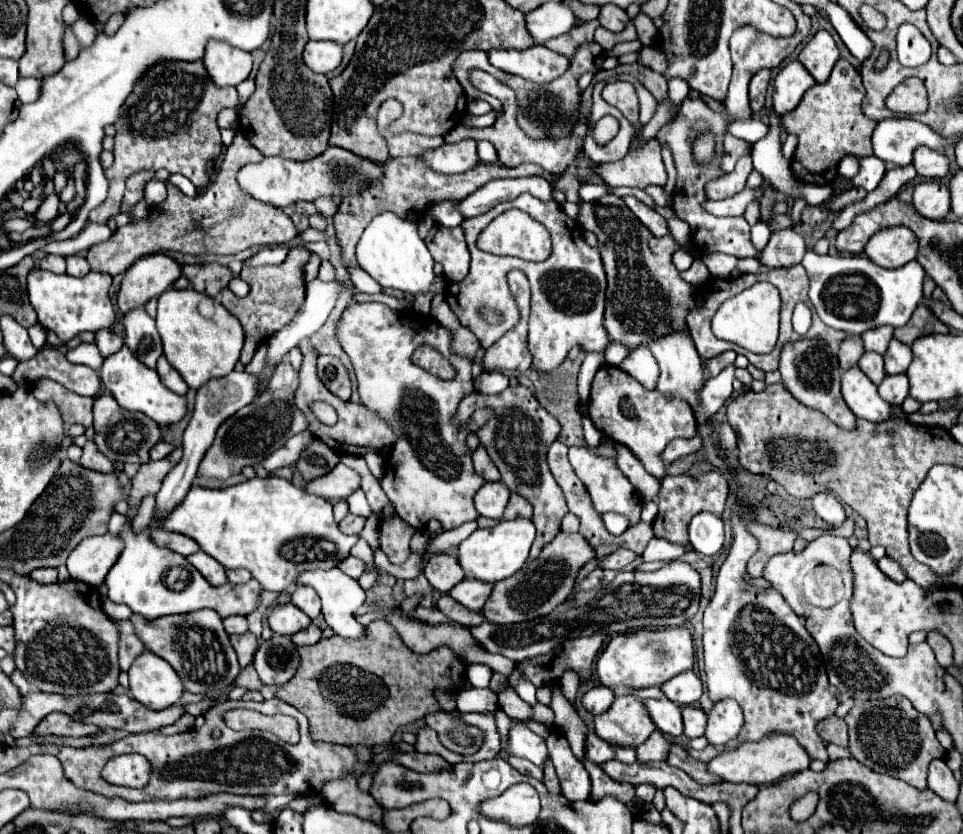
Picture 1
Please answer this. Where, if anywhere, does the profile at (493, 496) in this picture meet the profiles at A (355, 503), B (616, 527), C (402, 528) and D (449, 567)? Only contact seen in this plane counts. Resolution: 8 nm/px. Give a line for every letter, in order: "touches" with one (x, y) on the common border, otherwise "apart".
A: apart
B: apart
C: apart
D: apart

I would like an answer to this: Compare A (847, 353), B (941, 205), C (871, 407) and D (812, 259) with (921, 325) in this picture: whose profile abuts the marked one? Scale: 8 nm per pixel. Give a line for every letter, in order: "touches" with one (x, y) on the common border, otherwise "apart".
A: apart
B: apart
C: apart
D: touches (909, 317)

